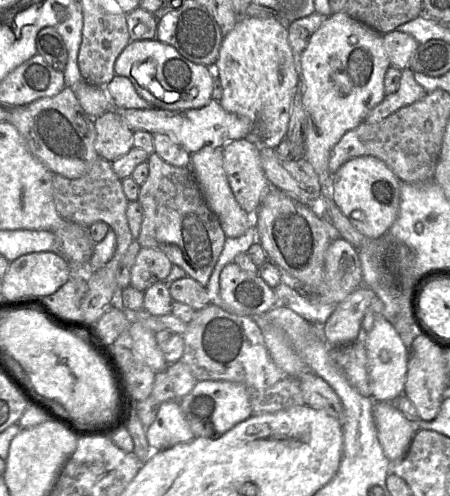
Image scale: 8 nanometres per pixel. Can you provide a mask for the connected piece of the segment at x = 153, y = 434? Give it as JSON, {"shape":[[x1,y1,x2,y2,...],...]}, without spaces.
{"shape":[[177,400,160,404,146,437,152,451,161,451,195,438]]}

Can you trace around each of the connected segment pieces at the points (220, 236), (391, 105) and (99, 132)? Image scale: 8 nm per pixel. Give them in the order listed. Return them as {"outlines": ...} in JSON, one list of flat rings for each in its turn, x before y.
{"outlines":[[[156,152,149,155,147,162,149,174,140,185,137,200,143,210,143,221,136,240,142,248,163,252,173,264,182,268,187,276,206,287,226,241,219,218,207,205,190,166,173,166,165,162]],[[405,68,401,71,397,90,385,94,384,99,367,114,364,122,380,122,400,108,421,100,426,94,426,90,415,81,413,72]],[[116,110,107,111,95,118,94,126,94,148,100,158,112,162,134,147,134,132]]]}

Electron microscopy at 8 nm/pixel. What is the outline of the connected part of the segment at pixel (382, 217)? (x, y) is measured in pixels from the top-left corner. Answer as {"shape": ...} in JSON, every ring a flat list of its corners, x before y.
{"shape":[[355,157,345,162,333,175,333,200,361,234,376,239,389,231,398,216,400,183,400,179,380,159]]}

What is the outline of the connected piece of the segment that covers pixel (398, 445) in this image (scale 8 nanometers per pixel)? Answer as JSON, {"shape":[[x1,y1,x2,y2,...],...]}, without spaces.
{"shape":[[374,402,372,414,385,457,391,463,401,460,417,431,416,426,403,415,395,402]]}

